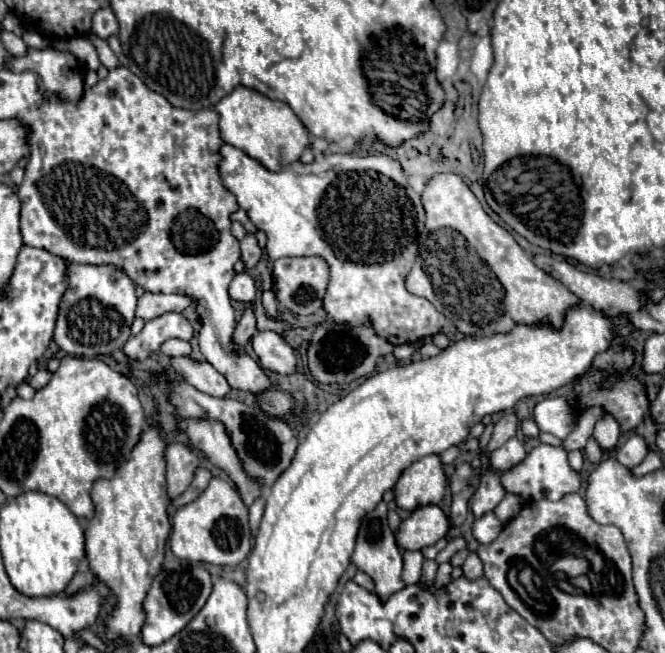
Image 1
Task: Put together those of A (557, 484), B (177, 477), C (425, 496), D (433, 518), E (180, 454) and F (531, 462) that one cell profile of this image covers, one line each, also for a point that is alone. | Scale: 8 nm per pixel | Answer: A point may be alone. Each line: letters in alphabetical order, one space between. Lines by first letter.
A F
B E
C
D

